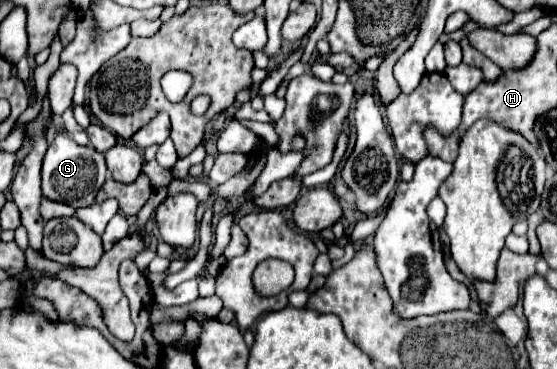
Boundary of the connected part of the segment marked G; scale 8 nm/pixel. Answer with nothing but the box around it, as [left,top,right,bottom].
[42,135,106,209]

